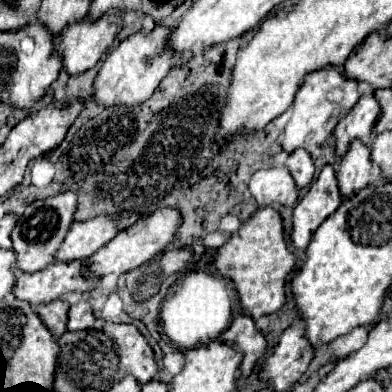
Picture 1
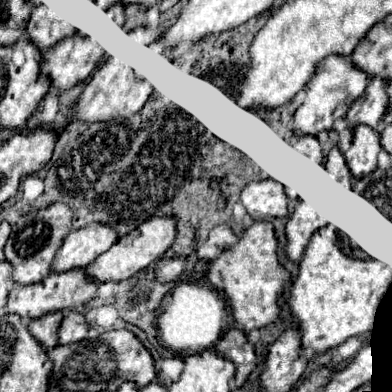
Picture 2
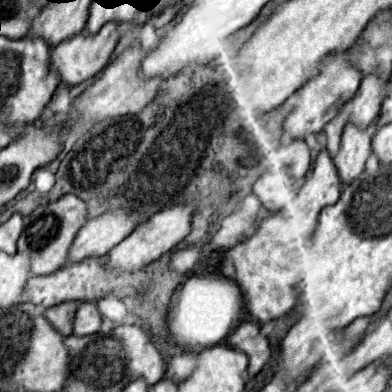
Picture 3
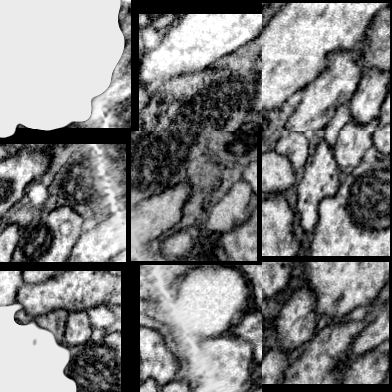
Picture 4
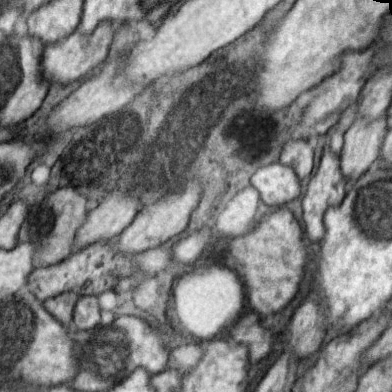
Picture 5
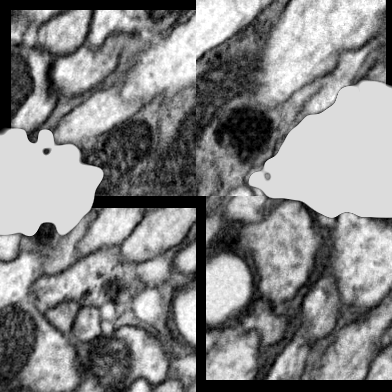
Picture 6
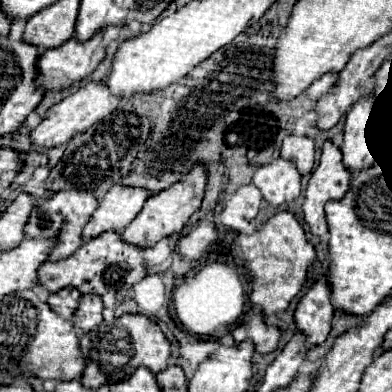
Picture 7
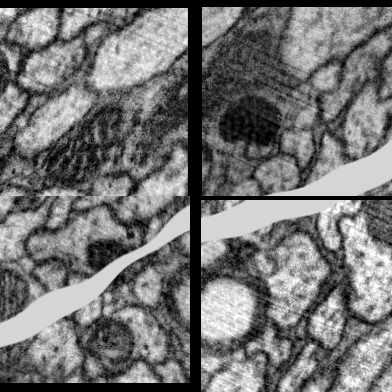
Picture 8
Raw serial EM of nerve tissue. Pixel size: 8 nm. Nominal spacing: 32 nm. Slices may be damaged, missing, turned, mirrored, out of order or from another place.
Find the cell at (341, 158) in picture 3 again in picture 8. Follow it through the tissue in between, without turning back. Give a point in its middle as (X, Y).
(365, 126)

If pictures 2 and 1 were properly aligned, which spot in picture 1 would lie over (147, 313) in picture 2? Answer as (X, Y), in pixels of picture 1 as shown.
(153, 305)

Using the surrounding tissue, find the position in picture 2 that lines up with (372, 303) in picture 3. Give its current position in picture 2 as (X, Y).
(367, 321)

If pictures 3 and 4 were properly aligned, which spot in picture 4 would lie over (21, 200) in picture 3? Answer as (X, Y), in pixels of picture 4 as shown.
(15, 213)

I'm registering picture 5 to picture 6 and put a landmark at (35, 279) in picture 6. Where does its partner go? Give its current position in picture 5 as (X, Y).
(35, 268)

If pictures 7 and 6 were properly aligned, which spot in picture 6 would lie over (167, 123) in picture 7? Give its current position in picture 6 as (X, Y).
(178, 132)

